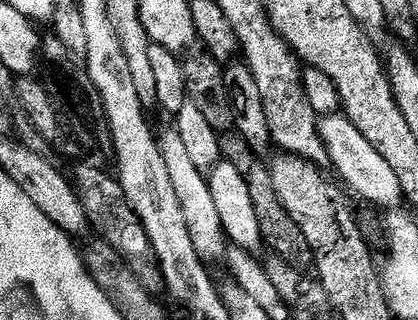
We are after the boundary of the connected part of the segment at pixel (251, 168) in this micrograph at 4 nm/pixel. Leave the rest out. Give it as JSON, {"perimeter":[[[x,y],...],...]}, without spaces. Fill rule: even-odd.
{"perimeter":[[[235,134],[220,136],[220,154],[223,163],[234,166],[234,170],[238,170],[238,174],[242,174],[242,179],[246,181],[246,187],[250,189],[250,199],[254,205],[254,215],[258,217],[261,241],[265,245],[269,244],[272,247],[271,251],[282,257],[283,260],[300,262],[303,256],[305,259],[306,252],[302,247],[304,235],[302,230],[298,230],[298,222],[294,222],[294,218],[290,218],[290,214],[286,214],[282,202],[278,202],[278,194],[274,194],[271,167],[265,161],[263,164],[257,152],[241,136]]]}

